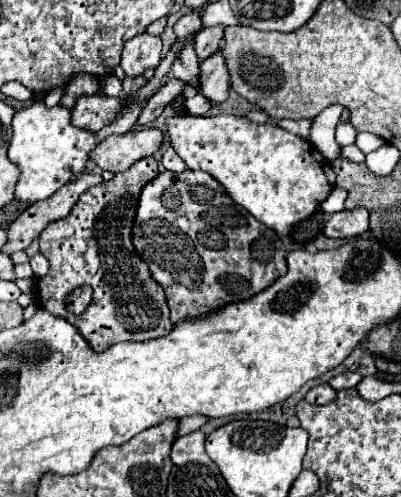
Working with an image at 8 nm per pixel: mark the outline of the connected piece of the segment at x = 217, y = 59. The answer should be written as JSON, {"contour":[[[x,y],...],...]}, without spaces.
{"contour":[[[220,49],[208,57],[202,63],[202,73],[200,73],[200,93],[204,93],[212,105],[218,105],[228,99],[230,91],[230,73],[224,61],[224,55]]]}

